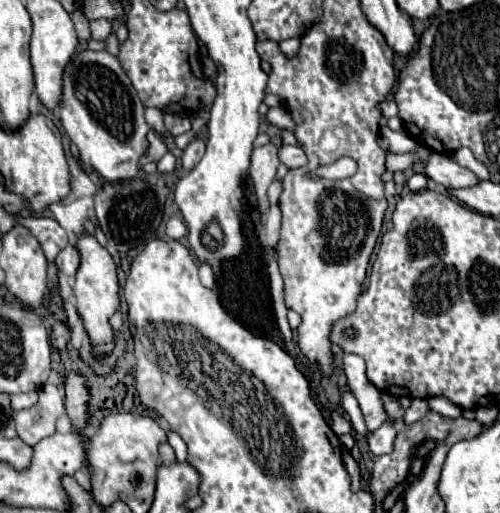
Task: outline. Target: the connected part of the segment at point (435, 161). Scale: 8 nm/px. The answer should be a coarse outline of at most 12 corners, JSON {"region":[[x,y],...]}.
{"region":[[429,153],[425,175],[445,187],[469,187],[473,171]]}

